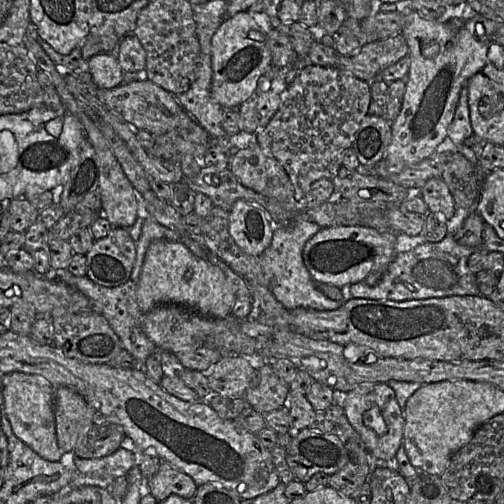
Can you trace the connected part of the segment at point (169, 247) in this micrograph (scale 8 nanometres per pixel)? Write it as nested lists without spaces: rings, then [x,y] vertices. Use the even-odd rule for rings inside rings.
[[[165,239],[153,241],[146,252],[137,288],[138,306],[143,313],[164,303],[186,306],[211,318],[232,316],[236,301],[233,287],[216,265],[195,256],[184,244]]]

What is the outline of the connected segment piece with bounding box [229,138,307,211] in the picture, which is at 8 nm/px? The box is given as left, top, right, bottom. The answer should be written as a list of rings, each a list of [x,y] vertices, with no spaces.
[[[255,140],[253,144],[240,149],[230,159],[229,169],[240,183],[264,196],[276,199],[285,209],[302,211],[306,209],[305,200],[297,201],[294,197],[293,184],[284,167],[274,158],[268,156]]]

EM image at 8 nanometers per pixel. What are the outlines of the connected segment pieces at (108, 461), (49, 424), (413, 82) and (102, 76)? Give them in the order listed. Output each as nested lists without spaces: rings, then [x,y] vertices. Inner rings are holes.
[[[123,447],[99,458],[83,458],[74,455],[72,452],[70,456],[70,461],[78,472],[102,479],[125,477],[136,463],[134,453]]]
[[[12,372],[2,377],[3,408],[14,434],[42,458],[59,461],[65,453],[58,446],[54,393],[56,388],[43,376],[25,372]]]
[[[406,11],[401,35],[409,47],[410,69],[406,78],[406,91],[397,118],[391,123],[392,139],[384,161],[392,168],[407,168],[420,163],[436,152],[448,136],[459,101],[460,91],[467,81],[481,71],[487,62],[489,40],[478,40],[465,27],[465,19],[450,19],[448,22],[427,20],[417,12]]]
[[[100,53],[87,61],[88,72],[100,88],[114,88],[122,83],[124,72],[115,53]]]

